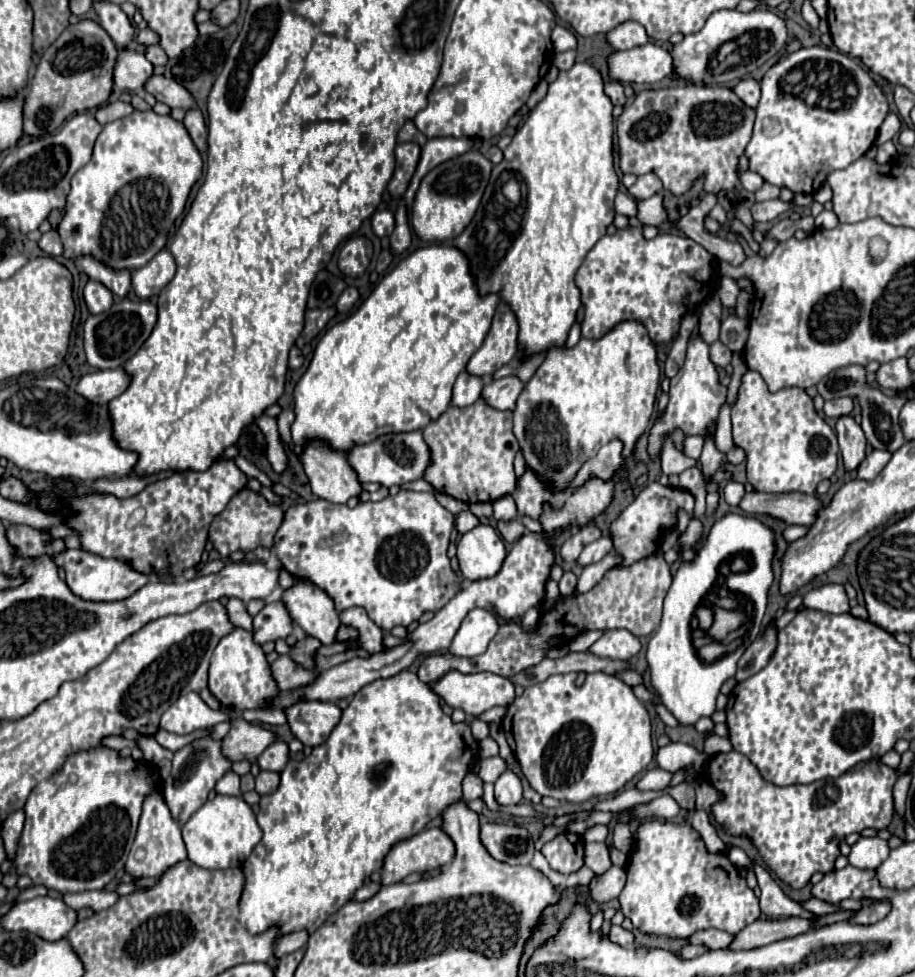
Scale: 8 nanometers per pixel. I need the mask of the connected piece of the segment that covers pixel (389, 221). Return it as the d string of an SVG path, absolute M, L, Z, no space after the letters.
M379 210L371 222L373 222L373 232L379 238L383 238L383 236L389 236L395 228L395 214L391 210Z

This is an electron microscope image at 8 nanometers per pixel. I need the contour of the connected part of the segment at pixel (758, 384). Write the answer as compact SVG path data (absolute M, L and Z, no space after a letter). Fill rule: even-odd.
M747 372L739 398L731 408L733 440L747 452L747 480L759 492L815 494L817 484L837 468L837 434L815 412L813 400L801 388L769 392L759 372Z

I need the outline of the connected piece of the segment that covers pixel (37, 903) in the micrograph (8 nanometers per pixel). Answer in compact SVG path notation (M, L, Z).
M37 896L27 902L19 902L3 918L5 930L27 930L43 940L63 940L77 924L77 912L59 898Z

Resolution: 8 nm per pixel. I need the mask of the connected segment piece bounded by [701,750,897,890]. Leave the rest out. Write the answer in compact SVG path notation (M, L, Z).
M731 750L727 754L711 756L701 778L711 782L711 786L723 796L711 806L715 822L731 836L747 836L757 848L763 862L769 866L769 870L775 872L779 880L783 880L795 890L807 886L815 872L823 872L823 874L833 872L835 860L841 854L839 844L845 840L845 836L853 832L861 832L865 828L881 830L889 826L891 816L895 812L893 810L893 786L897 780L897 772L885 766L877 758L857 764L855 768L851 768L839 778L817 780L811 784L775 786L759 774L759 770L749 762L747 756Z

